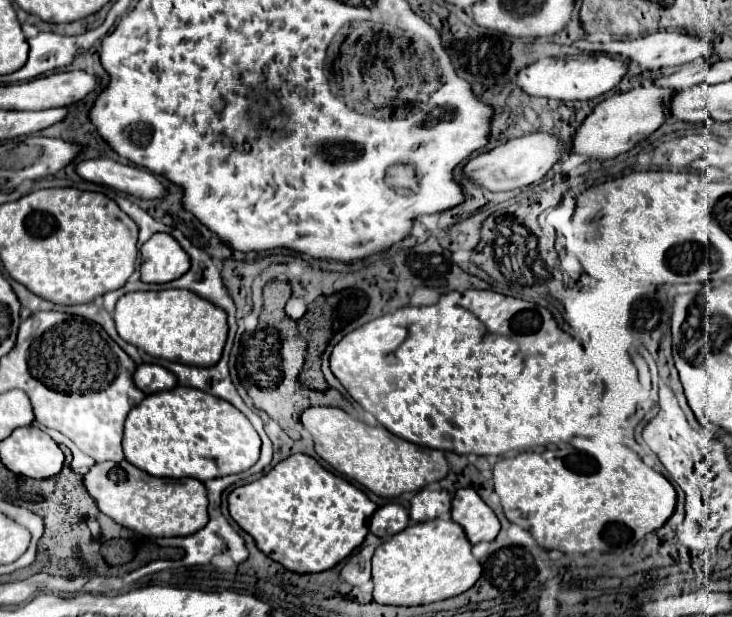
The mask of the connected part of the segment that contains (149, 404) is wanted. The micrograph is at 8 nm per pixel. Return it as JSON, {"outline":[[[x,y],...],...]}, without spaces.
{"outline":[[[182,385],[152,393],[136,405],[128,413],[122,445],[126,459],[150,475],[198,477],[198,481],[242,473],[260,457],[260,437],[244,413],[200,389]]]}

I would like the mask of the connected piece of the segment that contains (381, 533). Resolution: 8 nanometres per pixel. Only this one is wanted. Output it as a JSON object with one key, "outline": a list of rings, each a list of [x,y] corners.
{"outline":[[[386,503],[370,519],[370,531],[382,539],[390,539],[392,535],[404,531],[410,525],[408,511],[398,503]]]}

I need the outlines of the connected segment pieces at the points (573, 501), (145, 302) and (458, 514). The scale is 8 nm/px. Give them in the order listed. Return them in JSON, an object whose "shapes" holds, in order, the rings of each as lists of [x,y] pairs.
{"shapes":[[[[562,443],[542,453],[518,453],[500,459],[494,465],[494,491],[500,497],[506,517],[532,533],[536,543],[544,549],[558,549],[562,553],[614,551],[634,545],[646,533],[660,529],[676,507],[676,491],[672,483],[642,463],[642,459],[624,445],[610,445],[598,453],[574,449]]],[[[188,289],[126,293],[116,305],[114,321],[118,335],[148,355],[196,367],[218,363],[228,333],[226,313]]],[[[458,489],[452,499],[452,519],[460,523],[472,545],[492,541],[500,533],[500,521],[474,489]]]]}

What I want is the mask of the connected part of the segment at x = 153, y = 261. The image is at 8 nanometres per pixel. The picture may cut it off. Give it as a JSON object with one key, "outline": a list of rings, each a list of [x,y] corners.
{"outline":[[[166,233],[152,235],[140,247],[140,279],[144,283],[168,283],[182,277],[190,269],[190,257],[182,251],[178,241]]]}

